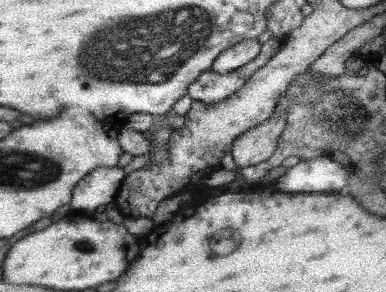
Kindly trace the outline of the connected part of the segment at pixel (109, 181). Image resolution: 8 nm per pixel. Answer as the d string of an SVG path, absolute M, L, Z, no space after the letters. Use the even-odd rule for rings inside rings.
M99 167L86 174L73 190L70 210L93 212L101 204L109 204L118 194L126 175L121 167Z

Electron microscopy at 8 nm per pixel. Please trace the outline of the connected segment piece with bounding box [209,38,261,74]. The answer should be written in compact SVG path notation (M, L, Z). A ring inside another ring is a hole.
M255 38L238 42L235 46L219 53L209 69L215 74L229 74L232 70L238 69L253 60L259 52L261 52L261 45Z

